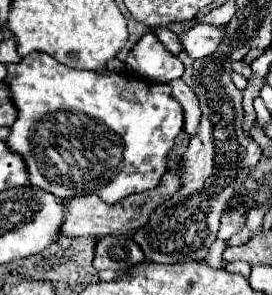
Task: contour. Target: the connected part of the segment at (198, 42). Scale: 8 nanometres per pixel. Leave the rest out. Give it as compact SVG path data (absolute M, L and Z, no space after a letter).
M194 25L180 35L182 51L186 51L192 59L210 55L218 47L218 41L222 41L222 29L224 27L216 25Z

